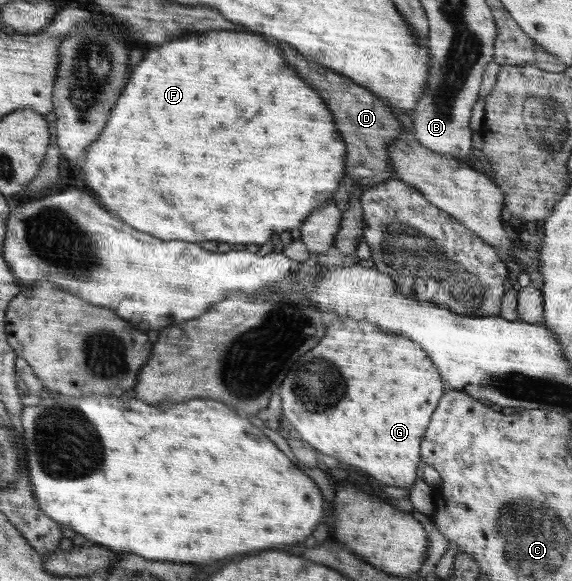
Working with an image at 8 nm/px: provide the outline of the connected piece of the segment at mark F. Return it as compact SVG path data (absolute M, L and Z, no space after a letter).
M205 31L187 39L177 39L165 43L145 55L145 59L135 67L127 87L121 93L121 101L111 109L109 123L99 139L88 147L89 155L81 165L81 179L87 189L93 187L93 197L113 215L121 217L131 227L155 235L164 240L181 240L199 243L200 241L223 241L223 243L255 243L263 245L267 240L287 230L300 227L304 219L333 200L333 191L341 185L345 176L346 145L335 131L332 113L319 97L283 59L284 55L277 45L265 41L259 35L247 31Z

